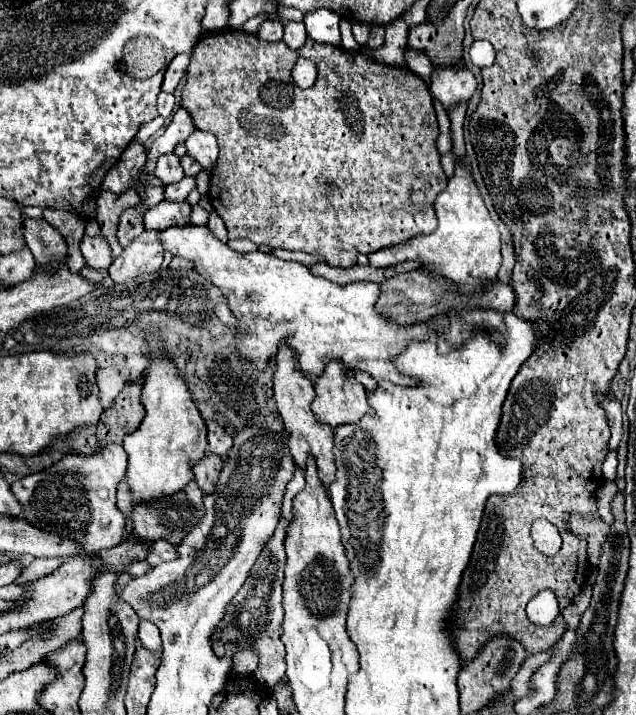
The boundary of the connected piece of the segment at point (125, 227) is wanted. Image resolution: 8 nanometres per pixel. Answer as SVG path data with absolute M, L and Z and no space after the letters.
M127 210L121 214L119 226L117 226L117 240L121 244L121 248L129 246L145 228L143 228L143 210Z

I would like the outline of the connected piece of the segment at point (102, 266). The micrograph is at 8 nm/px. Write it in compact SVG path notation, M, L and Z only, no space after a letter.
M83 236L81 240L81 254L89 268L93 270L107 270L113 262L111 248L103 236Z

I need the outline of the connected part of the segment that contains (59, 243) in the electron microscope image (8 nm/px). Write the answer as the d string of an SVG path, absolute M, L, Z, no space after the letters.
M25 218L23 236L37 264L47 264L47 260L55 260L55 254L63 256L67 252L63 236L43 218Z

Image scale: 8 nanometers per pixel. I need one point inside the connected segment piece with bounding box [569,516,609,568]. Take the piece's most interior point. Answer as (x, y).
(596, 531)

